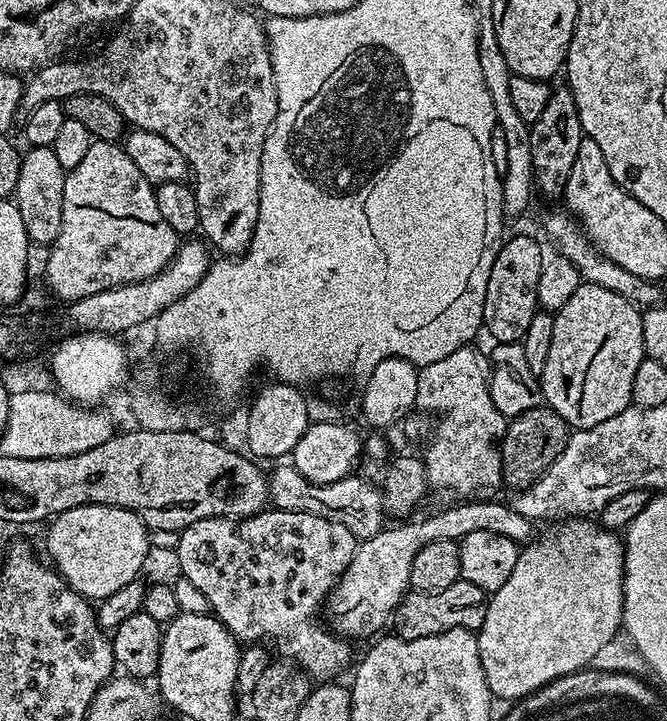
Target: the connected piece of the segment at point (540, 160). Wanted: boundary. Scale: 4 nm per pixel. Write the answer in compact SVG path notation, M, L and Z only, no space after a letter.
M567 86L553 87L546 110L542 110L541 116L530 126L532 175L535 191L539 195L541 192L546 199L556 201L563 197L566 178L570 178L570 166L574 166L578 146L585 138L582 122L578 118L574 94Z

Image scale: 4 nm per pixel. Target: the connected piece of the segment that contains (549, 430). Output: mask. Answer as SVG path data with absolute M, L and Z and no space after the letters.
M547 406L531 408L511 417L508 420L508 428L504 431L504 437L500 440L500 480L508 483L512 490L529 488L558 458L558 454L566 450L569 435L570 429L567 422L554 409Z

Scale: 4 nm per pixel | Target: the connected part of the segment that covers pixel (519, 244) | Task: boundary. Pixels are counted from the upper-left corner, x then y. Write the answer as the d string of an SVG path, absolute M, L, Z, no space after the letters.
M512 236L503 241L496 250L494 266L490 266L490 282L486 282L486 302L484 303L484 328L493 336L493 341L502 344L514 344L523 340L530 327L532 317L538 311L536 298L538 294L538 278L546 259L546 252L532 236Z

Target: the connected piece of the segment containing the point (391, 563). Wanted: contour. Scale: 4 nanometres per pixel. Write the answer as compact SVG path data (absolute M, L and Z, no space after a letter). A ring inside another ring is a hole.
M460 502L456 508L448 508L416 522L405 521L396 528L387 527L370 539L361 541L355 550L347 570L340 576L339 584L329 593L330 625L339 635L366 636L378 631L389 623L393 610L410 588L410 566L418 550L432 541L455 540L477 530L491 530L515 541L517 544L529 541L534 534L533 521L513 510L511 505L500 502ZM348 594L348 598L346 596Z

